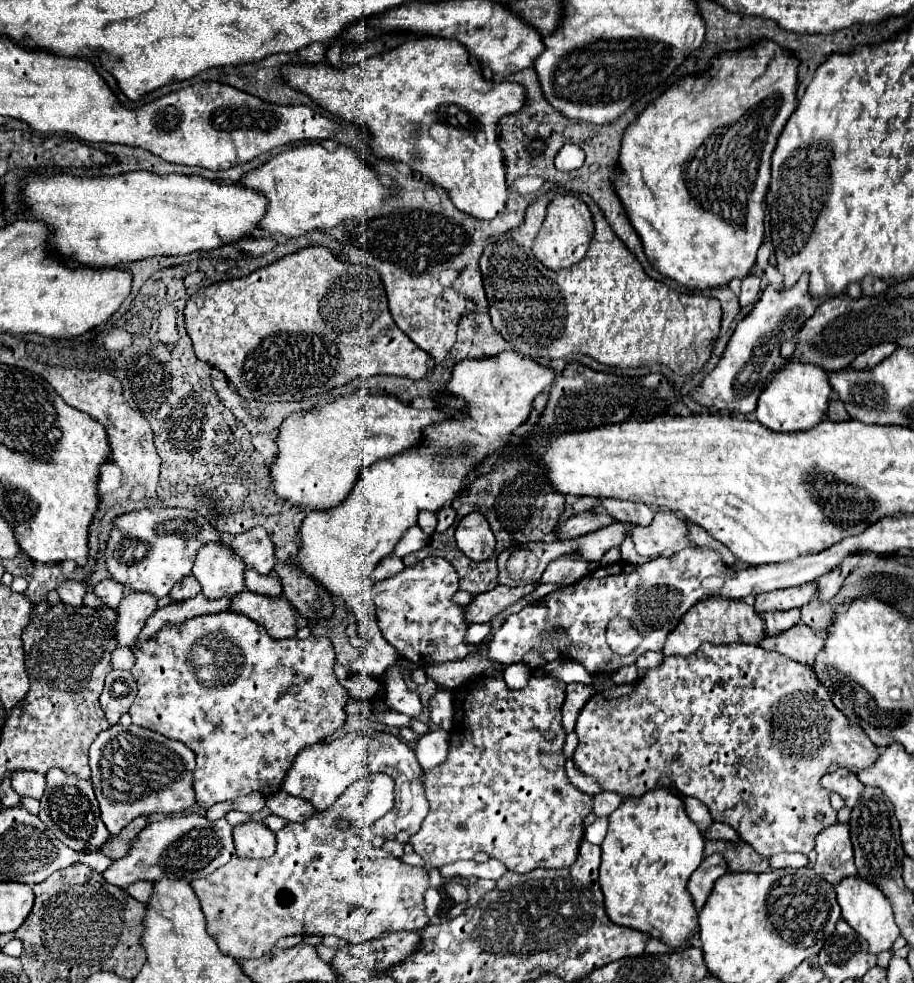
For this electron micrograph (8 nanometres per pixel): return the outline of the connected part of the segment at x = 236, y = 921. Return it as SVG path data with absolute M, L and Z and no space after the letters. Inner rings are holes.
M375 773L375 775L363 777L357 783L349 785L345 789L345 793L327 811L315 813L305 823L287 823L281 831L277 831L275 833L275 837L277 837L277 849L275 849L275 853L271 857L259 859L259 861L257 859L233 857L227 865L219 867L209 877L191 881L191 887L193 887L195 895L197 895L197 899L201 901L201 911L207 917L207 933L217 941L219 951L225 953L225 955L229 955L229 957L235 957L235 959L253 959L253 957L261 957L261 955L269 953L281 937L289 937L289 935L319 935L319 937L335 935L335 937L339 937L339 939L343 939L347 943L365 943L369 939L379 939L383 935L397 933L397 931L419 931L419 929L423 929L429 923L429 917L425 913L425 901L423 901L423 893L429 889L429 875L427 875L427 871L421 869L421 867L411 867L411 865L403 863L401 859L393 857L391 853L387 853L387 851L377 849L377 847L371 845L371 821L377 821L379 817L383 817L385 813L389 813L389 809L393 809L393 805L395 805L395 781L389 775ZM337 817L343 817L343 819L349 821L349 829L347 831L337 829L337 825L335 825L335 819Z

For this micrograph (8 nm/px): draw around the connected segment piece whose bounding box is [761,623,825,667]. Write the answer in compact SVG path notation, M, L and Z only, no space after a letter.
M797 623L793 629L777 635L777 637L767 635L765 641L761 641L761 647L767 651L777 651L785 657L791 657L797 663L813 667L817 653L823 651L823 647L825 647L825 639L821 635L817 635L811 627Z

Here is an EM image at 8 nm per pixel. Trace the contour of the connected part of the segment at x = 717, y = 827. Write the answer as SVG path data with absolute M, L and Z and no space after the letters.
M713 823L713 827L709 829L709 833L705 835L705 839L715 839L715 841L739 841L739 835L733 827L725 825L725 823Z

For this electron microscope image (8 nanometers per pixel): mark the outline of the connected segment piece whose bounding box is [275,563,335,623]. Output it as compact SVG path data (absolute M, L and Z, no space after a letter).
M279 563L275 571L277 577L281 577L283 597L297 609L301 617L305 617L309 623L331 619L335 605L329 593L321 593L321 589L317 589L309 577L301 577L297 569L289 569L289 563Z

